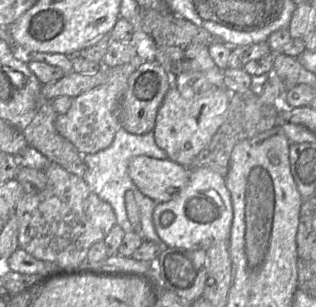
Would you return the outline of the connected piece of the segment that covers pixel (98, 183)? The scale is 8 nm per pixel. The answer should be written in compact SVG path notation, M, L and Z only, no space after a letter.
M120 128L111 145L99 152L82 155L85 170L83 179L88 187L114 210L117 225L126 232L134 232L135 227L142 230L144 241L158 244L163 251L168 247L157 235L153 224L153 212L157 205L155 201L143 195L129 176L130 161L137 156L148 156L155 159L168 159L167 154L157 146L153 131L146 134L132 134Z

